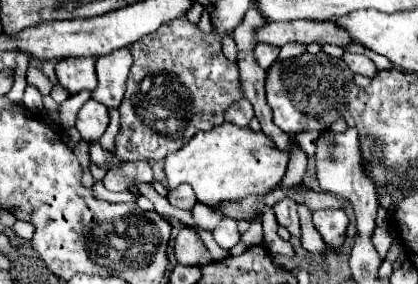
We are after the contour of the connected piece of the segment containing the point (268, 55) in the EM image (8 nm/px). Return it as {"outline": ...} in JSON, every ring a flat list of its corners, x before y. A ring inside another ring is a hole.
{"outline":[[258,43,254,47,254,57,256,57,256,63,262,67,262,69,270,69,270,65,276,61,280,49,274,47,274,45,264,45,264,43]]}

